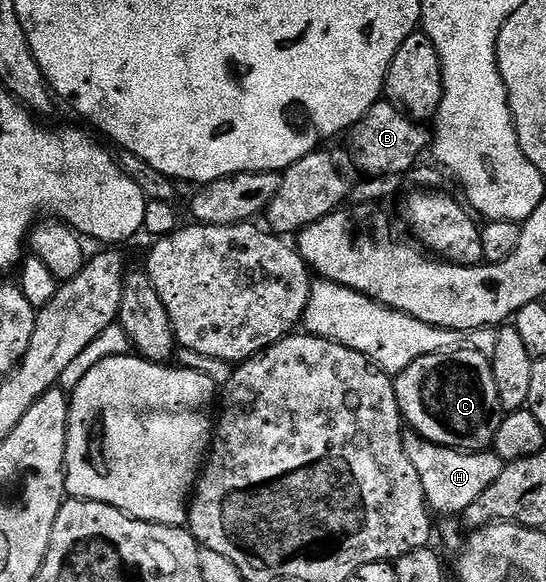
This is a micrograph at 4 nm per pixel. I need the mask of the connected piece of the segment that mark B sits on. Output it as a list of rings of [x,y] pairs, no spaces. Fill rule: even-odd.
[[[391,101],[376,103],[352,128],[350,138],[356,159],[365,176],[374,179],[407,176],[421,162],[420,154],[430,147],[430,131],[423,122],[411,119]]]

